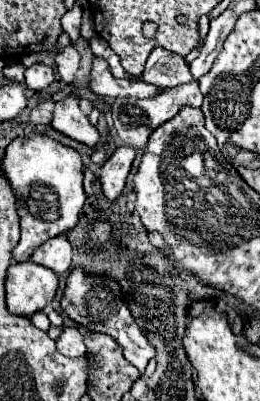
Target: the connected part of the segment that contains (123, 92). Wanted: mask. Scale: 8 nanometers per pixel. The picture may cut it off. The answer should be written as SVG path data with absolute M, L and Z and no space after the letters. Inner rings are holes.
M95 58L93 60L93 70L91 70L91 90L103 98L115 100L115 98L123 98L123 96L137 96L137 98L151 98L159 92L163 92L165 88L159 88L155 84L147 84L147 82L131 82L131 80L121 80L115 78L109 72L109 66L103 58Z

